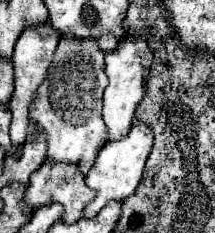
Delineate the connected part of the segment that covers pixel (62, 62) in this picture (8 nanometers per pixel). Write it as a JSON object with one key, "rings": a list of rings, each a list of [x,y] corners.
{"rings":[[[63,35],[59,39],[49,75],[37,99],[33,99],[31,119],[35,119],[45,131],[49,141],[49,159],[61,163],[75,163],[81,173],[87,175],[99,149],[105,145],[105,121],[101,119],[101,99],[107,87],[107,75],[103,69],[103,51],[95,39],[77,39],[75,35]]]}

